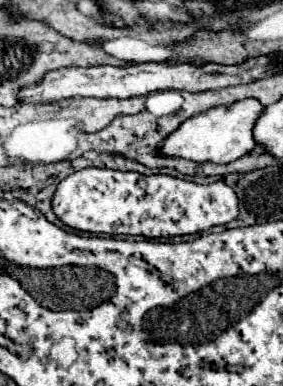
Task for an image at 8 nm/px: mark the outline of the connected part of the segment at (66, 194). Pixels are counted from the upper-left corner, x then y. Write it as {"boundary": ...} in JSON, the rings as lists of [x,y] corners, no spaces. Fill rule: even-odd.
{"boundary":[[[85,168],[67,176],[53,196],[53,212],[67,226],[109,236],[173,238],[205,232],[237,218],[235,192],[219,182],[195,184],[171,176],[141,176],[107,168]]]}

